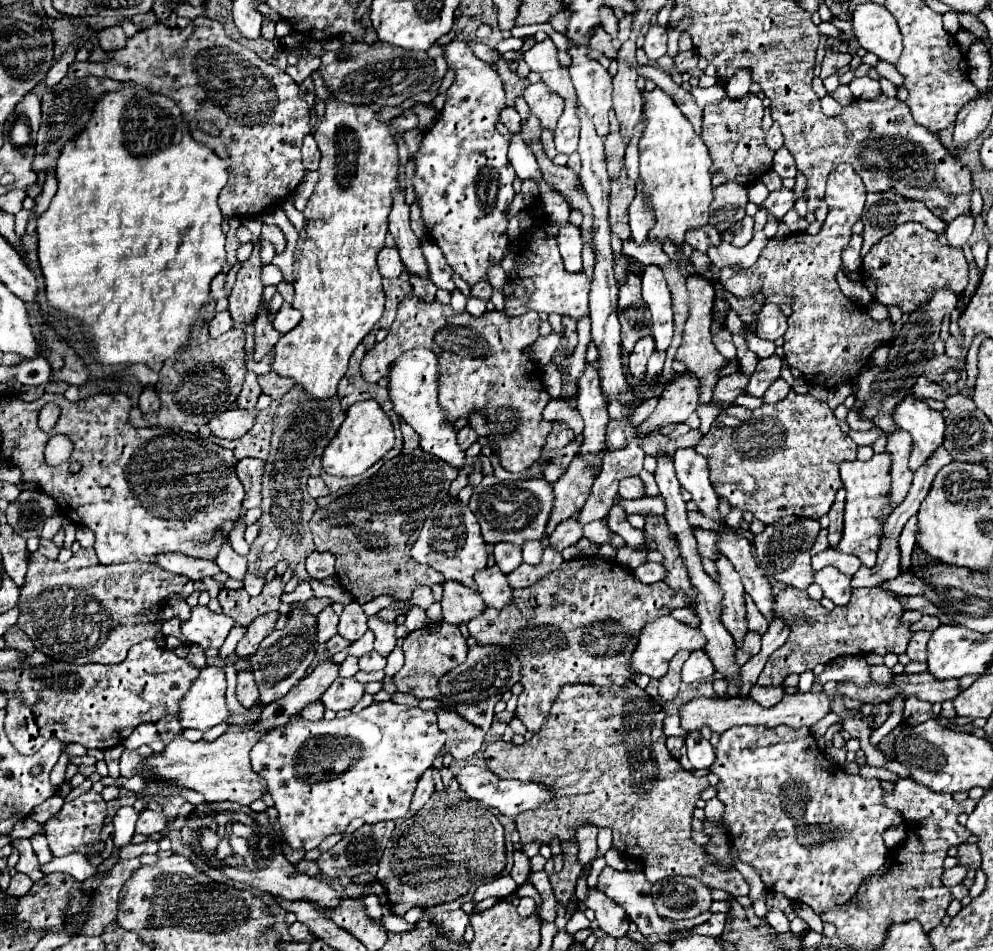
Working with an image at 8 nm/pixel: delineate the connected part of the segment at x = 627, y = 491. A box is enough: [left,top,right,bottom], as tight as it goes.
[620,476,644,498]

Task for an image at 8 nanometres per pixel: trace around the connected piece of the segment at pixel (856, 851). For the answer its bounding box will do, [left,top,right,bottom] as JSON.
[710,726,902,912]

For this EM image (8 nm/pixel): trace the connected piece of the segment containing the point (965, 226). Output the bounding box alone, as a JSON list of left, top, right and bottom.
[946,212,974,248]

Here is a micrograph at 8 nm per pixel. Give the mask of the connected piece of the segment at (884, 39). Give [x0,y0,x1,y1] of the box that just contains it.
[854,2,902,64]

